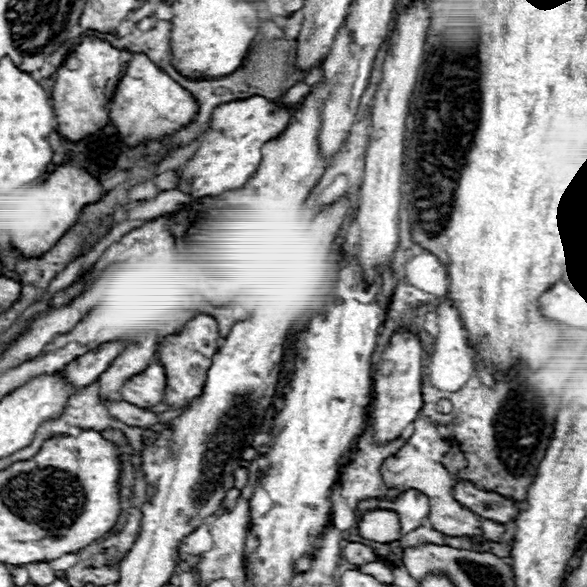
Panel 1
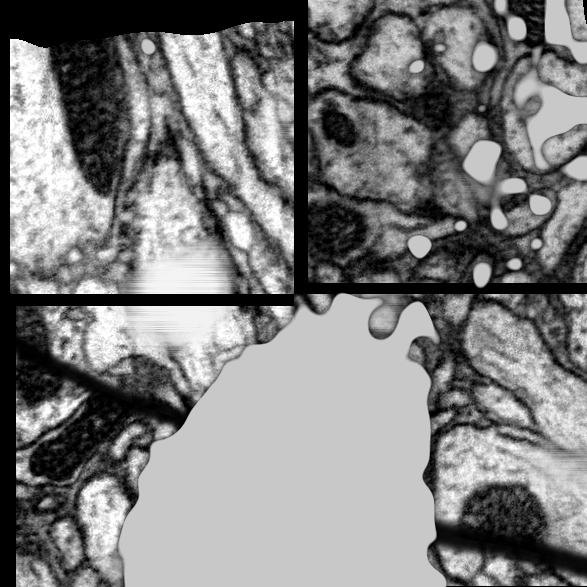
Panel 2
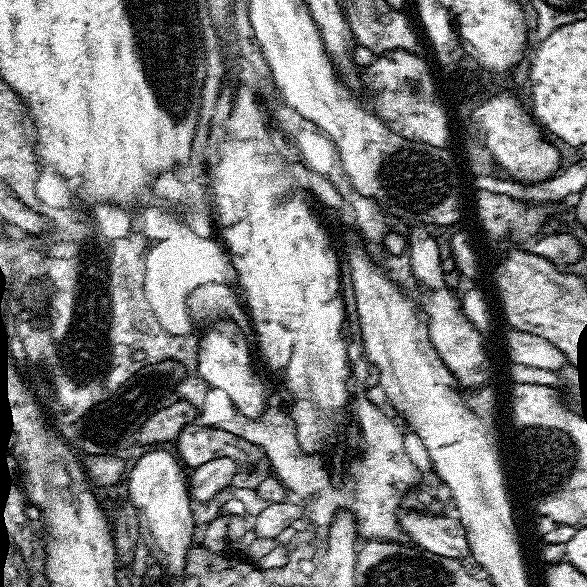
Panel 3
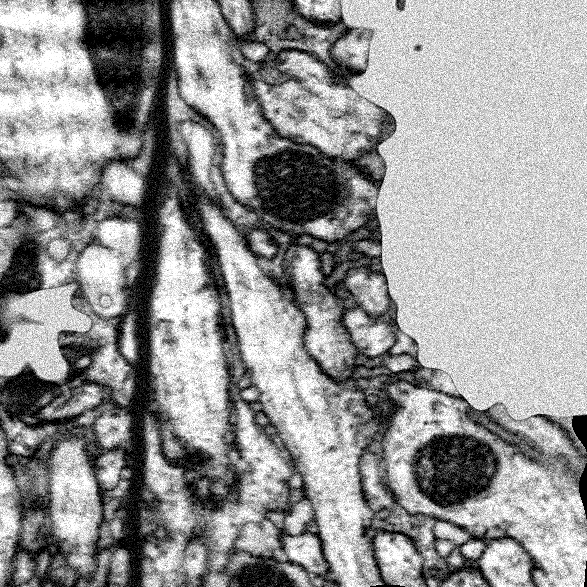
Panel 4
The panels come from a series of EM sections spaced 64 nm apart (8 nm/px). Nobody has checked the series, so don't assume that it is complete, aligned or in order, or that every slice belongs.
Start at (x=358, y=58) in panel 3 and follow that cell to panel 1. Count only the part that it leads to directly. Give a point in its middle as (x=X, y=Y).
(x=297, y=93)

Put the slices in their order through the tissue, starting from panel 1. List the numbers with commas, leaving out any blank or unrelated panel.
1, 4, 3, 2

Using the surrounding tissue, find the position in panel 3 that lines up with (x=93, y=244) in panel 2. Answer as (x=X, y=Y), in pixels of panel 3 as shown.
(x=166, y=159)

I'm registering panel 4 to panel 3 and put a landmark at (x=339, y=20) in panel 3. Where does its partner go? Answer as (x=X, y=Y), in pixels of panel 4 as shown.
(x=247, y=18)

